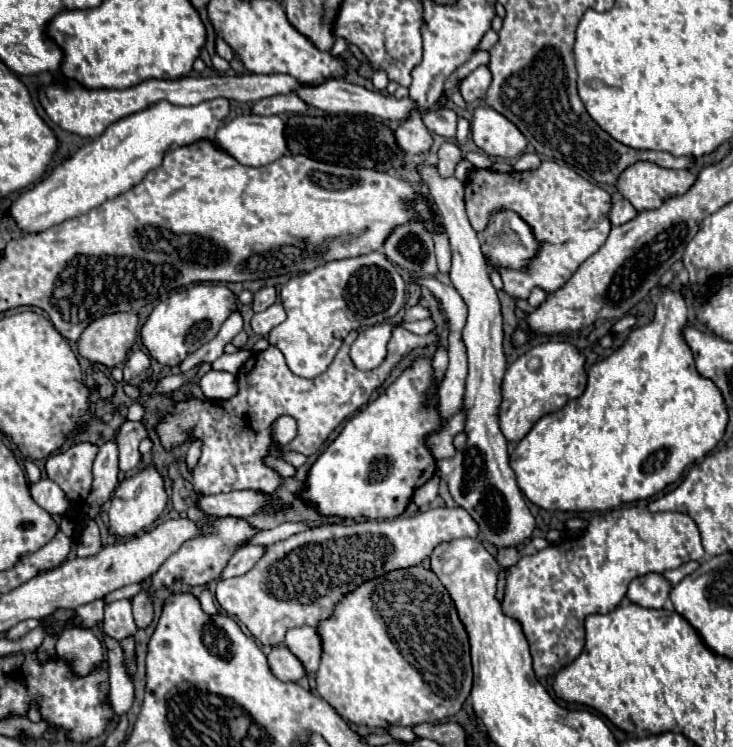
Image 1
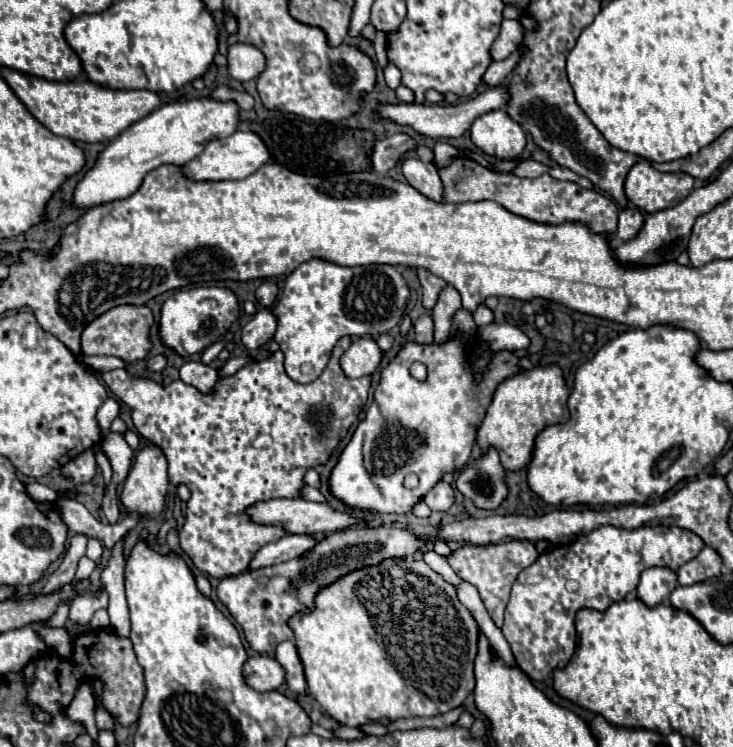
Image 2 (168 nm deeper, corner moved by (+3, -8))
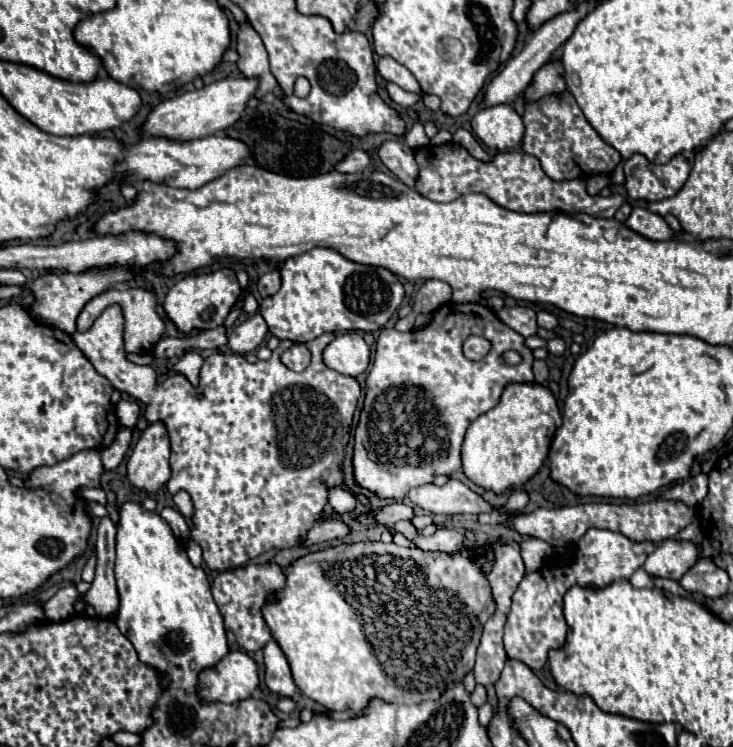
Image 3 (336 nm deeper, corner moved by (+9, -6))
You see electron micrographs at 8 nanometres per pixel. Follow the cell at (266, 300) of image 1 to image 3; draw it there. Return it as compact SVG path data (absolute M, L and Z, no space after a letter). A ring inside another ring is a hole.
M273 270L273 272L267 272L259 278L257 282L257 292L261 294L261 298L267 298L267 296L273 296L281 286L281 278L279 278L279 272Z

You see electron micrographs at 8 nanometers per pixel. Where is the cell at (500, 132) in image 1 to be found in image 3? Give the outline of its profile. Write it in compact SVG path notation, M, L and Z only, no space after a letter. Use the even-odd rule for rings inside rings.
M497 104L479 110L471 120L471 128L493 154L515 150L525 130L521 116L509 104Z

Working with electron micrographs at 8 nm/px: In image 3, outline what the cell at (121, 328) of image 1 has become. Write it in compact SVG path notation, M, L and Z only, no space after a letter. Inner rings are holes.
M127 288L127 290L107 290L99 296L95 296L85 308L83 312L79 314L77 318L77 330L79 332L87 332L93 322L99 318L99 314L107 308L107 306L113 306L113 304L119 304L121 310L123 310L123 318L125 318L125 326L123 326L123 340L125 340L125 352L131 352L131 354L149 354L155 346L155 342L161 338L163 334L163 320L159 318L157 310L155 310L155 296L147 290L133 290L133 288Z

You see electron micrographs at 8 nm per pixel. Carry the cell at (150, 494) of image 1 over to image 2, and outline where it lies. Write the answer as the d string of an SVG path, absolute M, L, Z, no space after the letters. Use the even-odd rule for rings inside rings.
M147 444L135 456L121 492L121 502L129 512L157 516L163 510L167 488L167 458L161 448Z

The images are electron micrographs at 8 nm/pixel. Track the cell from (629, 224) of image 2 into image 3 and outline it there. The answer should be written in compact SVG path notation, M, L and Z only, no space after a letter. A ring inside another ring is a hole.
M643 206L633 208L631 216L625 220L625 226L649 240L671 240L673 238L673 232L667 226L667 222L661 216L645 210Z

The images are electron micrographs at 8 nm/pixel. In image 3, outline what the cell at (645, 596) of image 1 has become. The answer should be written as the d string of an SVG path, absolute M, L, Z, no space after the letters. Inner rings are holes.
M665 540L657 546L653 554L647 556L643 570L651 578L671 578L679 580L699 556L699 546L691 546L691 542L675 542Z

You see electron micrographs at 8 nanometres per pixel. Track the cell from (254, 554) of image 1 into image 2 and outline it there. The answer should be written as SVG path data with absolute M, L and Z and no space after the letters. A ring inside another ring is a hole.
M285 534L281 540L263 546L263 548L253 556L249 570L273 566L273 564L281 564L281 562L293 560L293 558L297 558L297 556L303 556L303 554L309 552L317 542L319 542L319 540L317 540L315 536L309 536L309 534Z

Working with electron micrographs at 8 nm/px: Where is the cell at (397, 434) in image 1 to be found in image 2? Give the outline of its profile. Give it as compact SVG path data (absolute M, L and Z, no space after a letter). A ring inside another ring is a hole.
M455 334L451 338L447 338L443 344L417 344L417 342L403 342L397 356L383 368L381 372L381 380L375 388L375 400L371 404L371 408L367 410L365 420L357 426L351 442L347 444L347 448L343 450L337 466L331 472L329 478L329 486L331 492L345 502L351 508L359 508L359 510L371 510L371 512L381 512L381 514L407 514L411 512L411 508L437 484L441 482L443 474L447 472L459 472L467 460L469 454L473 450L475 444L475 436L477 430L485 418L485 412L493 400L493 394L497 390L497 386L505 380L511 378L515 374L519 374L523 368L519 366L519 358L515 356L515 352L511 350L501 350L501 352L491 352L489 354L489 364L487 368L481 372L481 380L475 380L475 370L473 370L473 358L479 356L477 350L485 350L489 352L489 344L481 342L477 344L473 338L465 338L463 334ZM413 362L423 362L427 366L427 378L421 382L417 378L411 376L409 368ZM353 448L361 448L363 452L363 466L353 466L357 462L353 462ZM415 472L421 480L421 484L415 490L407 490L403 486L403 478Z

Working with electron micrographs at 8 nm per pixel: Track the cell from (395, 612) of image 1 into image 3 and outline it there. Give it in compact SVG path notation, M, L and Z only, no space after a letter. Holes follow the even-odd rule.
M359 542L359 544L341 544L329 550L307 554L293 564L285 568L287 572L287 586L279 594L277 602L269 602L263 606L263 618L267 626L273 632L273 638L281 646L283 654L289 660L293 680L297 688L309 696L311 700L319 702L327 710L343 712L353 710L361 712L367 710L371 700L379 698L383 702L403 702L403 704L421 704L425 700L439 700L439 696L451 688L457 682L465 678L465 674L471 672L471 666L475 664L475 650L479 646L479 634L483 628L483 622L493 614L495 602L491 602L491 592L487 590L487 582L483 582L483 562L479 562L481 550L475 550L471 554L435 554L435 552L423 552L419 548L403 548L397 544L383 544L383 542Z

